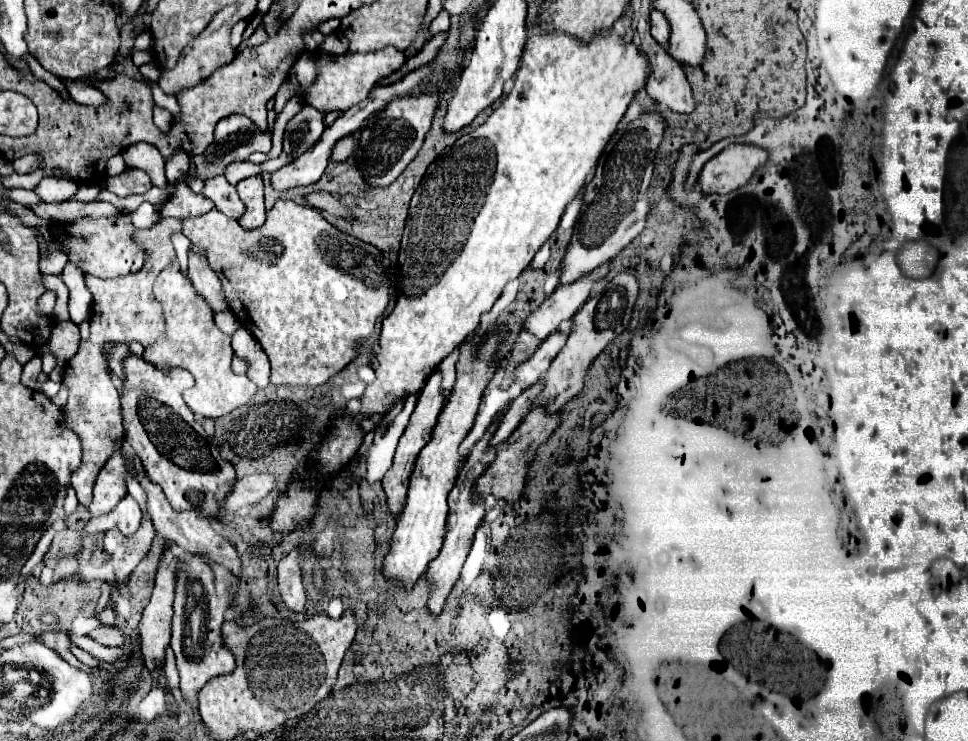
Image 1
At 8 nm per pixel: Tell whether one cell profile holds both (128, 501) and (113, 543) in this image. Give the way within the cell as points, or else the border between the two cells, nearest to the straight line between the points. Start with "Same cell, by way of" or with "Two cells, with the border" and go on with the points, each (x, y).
Two cells, with the border (108, 530), (118, 529), (124, 536), (133, 536), (138, 531), (138, 528), (141, 527), (144, 514)

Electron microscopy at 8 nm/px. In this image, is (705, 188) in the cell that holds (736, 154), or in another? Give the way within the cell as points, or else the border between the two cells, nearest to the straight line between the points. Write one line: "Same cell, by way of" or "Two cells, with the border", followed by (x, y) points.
Same cell, by way of (717, 165), (706, 174)

